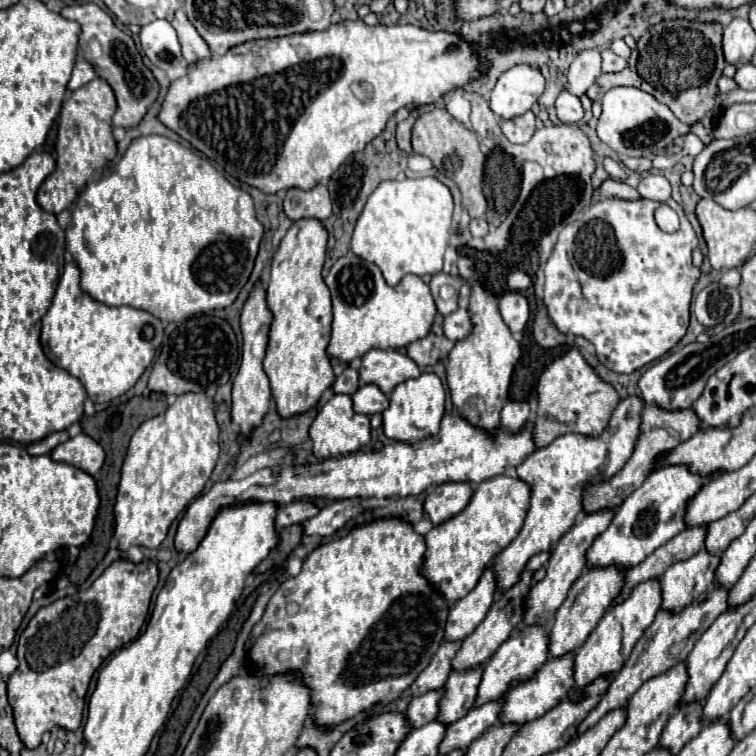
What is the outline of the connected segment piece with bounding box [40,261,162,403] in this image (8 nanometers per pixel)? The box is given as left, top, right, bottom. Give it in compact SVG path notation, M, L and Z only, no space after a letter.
M70 261L64 267L64 273L56 287L52 305L42 319L40 341L50 359L54 353L54 357L58 359L58 367L66 369L70 375L74 375L76 379L82 381L82 385L88 391L88 397L94 403L106 403L106 401L120 397L130 387L134 387L134 383L142 377L146 367L152 363L156 345L158 345L156 333L160 331L160 325L162 325L160 319L156 319L148 311L142 311L136 307L110 307L110 305L104 305L104 303L88 297L80 287L80 267L76 265L76 261Z

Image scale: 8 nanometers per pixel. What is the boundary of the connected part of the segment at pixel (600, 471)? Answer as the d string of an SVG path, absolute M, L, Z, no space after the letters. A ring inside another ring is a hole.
M628 395L612 411L608 427L600 435L588 437L582 433L564 433L548 447L532 453L518 467L518 477L532 487L530 509L518 537L496 557L496 569L500 569L500 591L506 591L520 579L520 573L532 555L550 551L554 543L576 523L576 517L584 513L582 495L586 487L608 481L620 473L640 439L644 407L646 403L642 397Z

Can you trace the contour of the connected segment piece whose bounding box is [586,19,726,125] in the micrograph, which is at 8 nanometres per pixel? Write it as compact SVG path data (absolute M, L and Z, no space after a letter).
M664 19L640 35L624 71L602 73L586 91L586 95L596 101L616 85L636 85L638 89L654 95L660 103L668 105L684 125L694 125L714 107L714 97L718 95L718 79L722 77L724 67L726 61L722 53L720 23Z

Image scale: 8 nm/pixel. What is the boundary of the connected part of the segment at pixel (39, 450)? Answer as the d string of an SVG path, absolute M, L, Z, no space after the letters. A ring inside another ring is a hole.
M58 431L58 433L52 433L48 437L44 437L42 441L36 441L36 443L30 443L26 445L26 451L30 455L48 455L56 445L64 443L68 437L64 437L64 431Z

